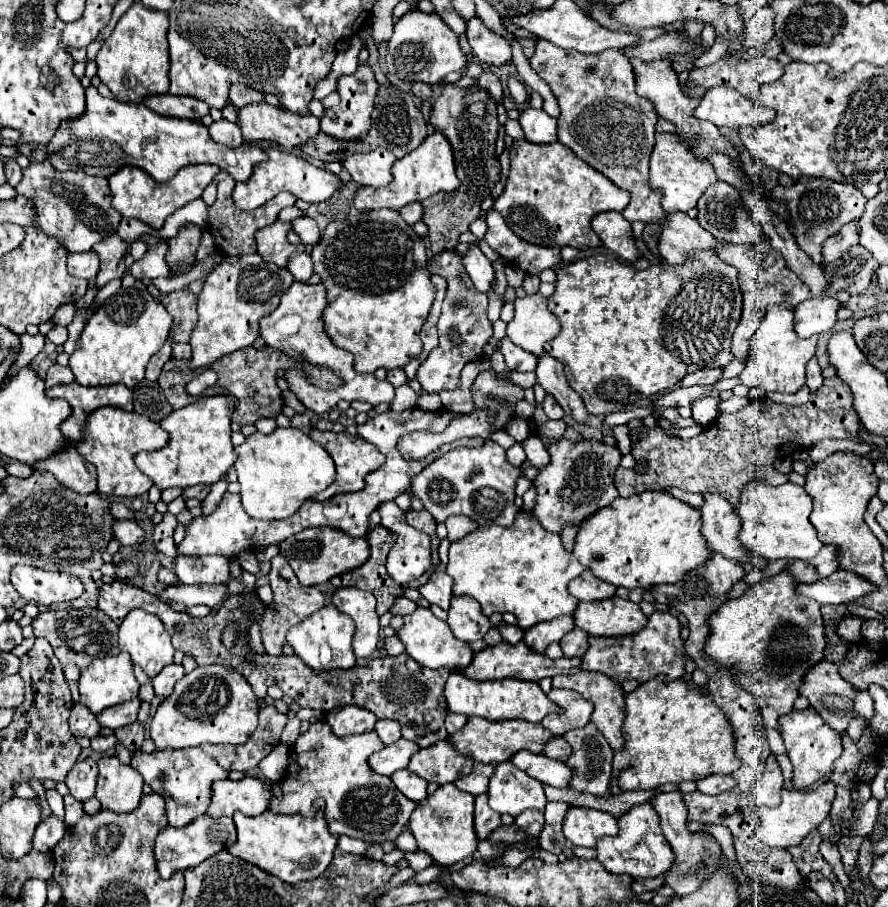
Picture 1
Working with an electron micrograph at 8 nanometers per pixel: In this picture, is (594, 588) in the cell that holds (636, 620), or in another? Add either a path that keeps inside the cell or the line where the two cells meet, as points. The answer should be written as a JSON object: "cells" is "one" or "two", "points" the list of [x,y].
{"cells":"two","points":[[579,602],[601,601],[610,598],[611,596],[614,596],[616,594]]}

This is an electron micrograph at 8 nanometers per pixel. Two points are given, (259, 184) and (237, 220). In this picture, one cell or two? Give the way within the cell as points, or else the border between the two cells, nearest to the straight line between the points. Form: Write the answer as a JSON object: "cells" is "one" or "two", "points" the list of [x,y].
{"cells":"two","points":[[234,188],[234,203],[238,209],[244,211],[258,209],[258,207],[264,206],[264,203],[267,203],[270,199],[274,199]]}

